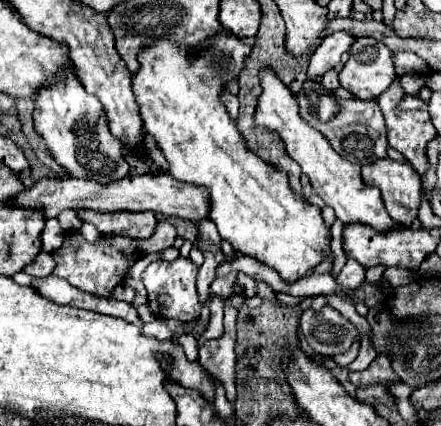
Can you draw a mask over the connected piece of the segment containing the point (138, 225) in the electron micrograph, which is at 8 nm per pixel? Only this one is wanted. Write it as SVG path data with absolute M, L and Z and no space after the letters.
M81 211L83 221L91 221L99 233L105 235L127 235L127 237L149 237L155 229L155 213L149 211Z

